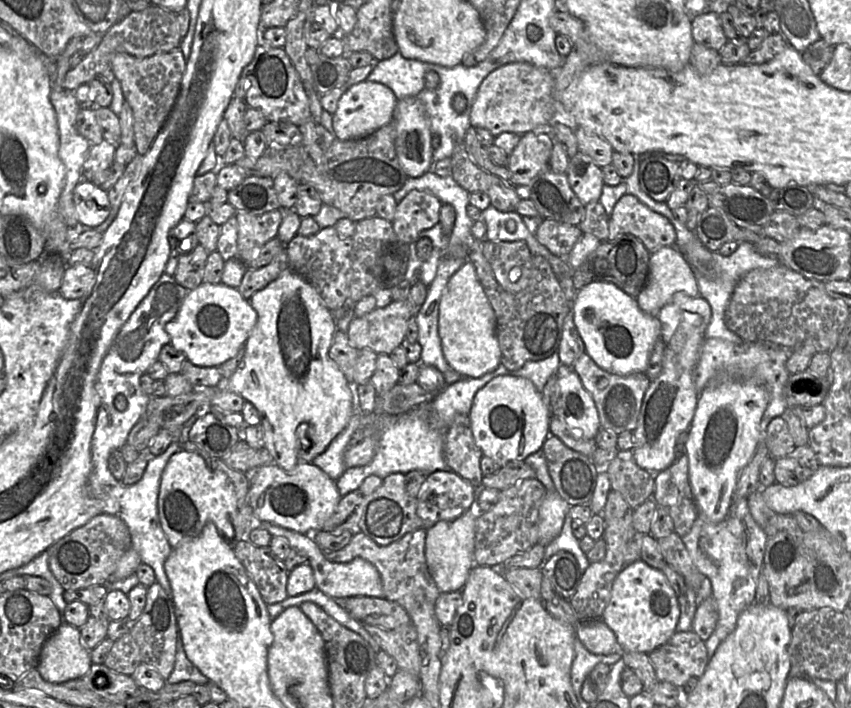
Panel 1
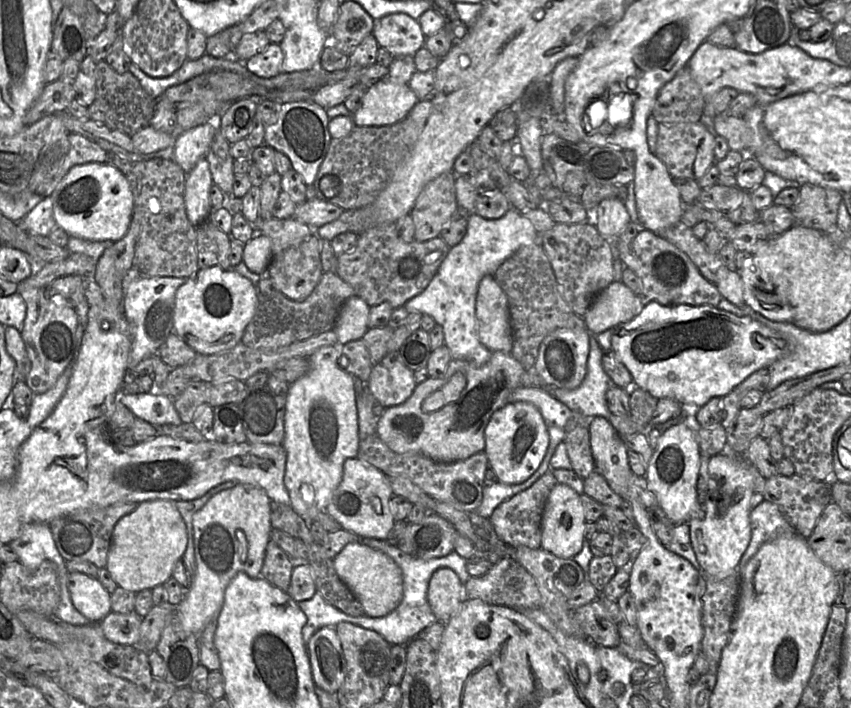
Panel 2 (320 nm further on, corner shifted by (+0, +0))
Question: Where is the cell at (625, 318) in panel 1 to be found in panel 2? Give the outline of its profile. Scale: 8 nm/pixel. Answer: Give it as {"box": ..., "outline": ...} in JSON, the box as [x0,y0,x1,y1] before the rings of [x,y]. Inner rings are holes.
{"box":[611,302,792,416],"outline":[[[651,302],[630,321],[611,329],[612,350],[630,372],[635,385],[657,399],[678,401],[683,405],[683,413],[694,416],[695,408],[713,397],[727,396],[750,374],[792,351],[792,340],[785,333],[770,329],[749,315],[736,316],[711,305],[663,306]]]}

